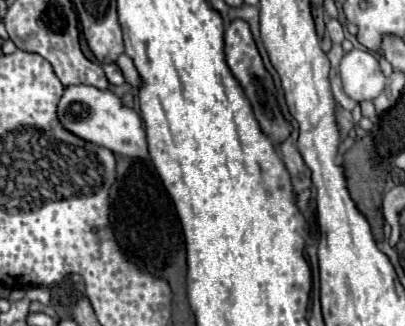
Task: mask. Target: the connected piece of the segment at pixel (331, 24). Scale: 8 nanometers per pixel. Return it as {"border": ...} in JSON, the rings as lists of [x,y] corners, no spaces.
{"border":[[[329,19],[329,21],[327,21],[327,31],[329,31],[333,43],[341,43],[341,41],[345,39],[343,27],[341,27],[341,23],[339,23],[337,19]]]}

